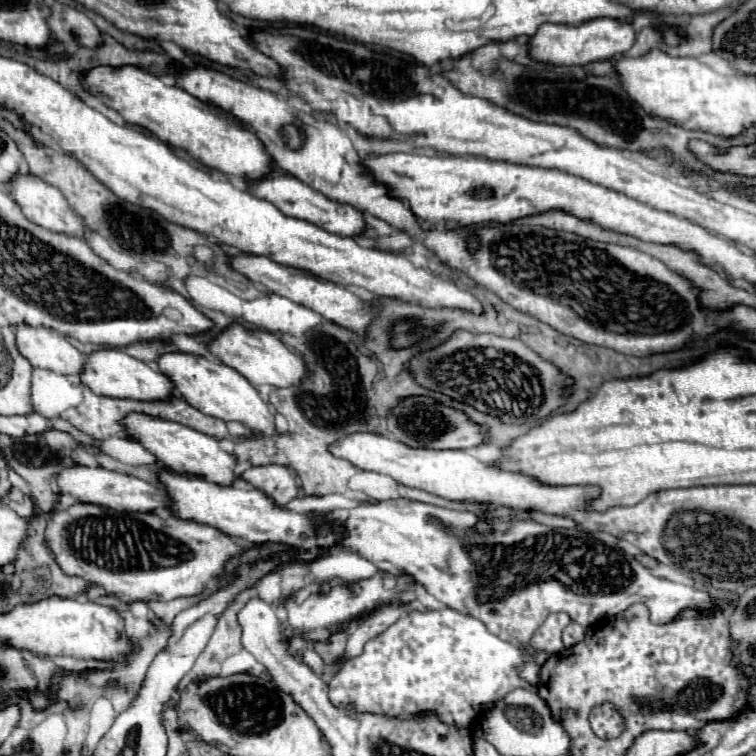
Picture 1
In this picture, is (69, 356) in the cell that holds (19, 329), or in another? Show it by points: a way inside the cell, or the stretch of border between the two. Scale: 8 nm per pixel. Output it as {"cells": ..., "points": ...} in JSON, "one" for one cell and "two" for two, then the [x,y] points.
{"cells":"one","points":[[47,351]]}

